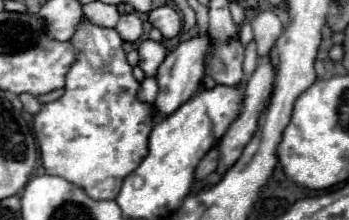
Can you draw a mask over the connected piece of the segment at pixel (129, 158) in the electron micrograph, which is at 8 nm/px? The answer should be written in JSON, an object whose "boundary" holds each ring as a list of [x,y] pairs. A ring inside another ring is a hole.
{"boundary":[[[84,21],[70,41],[76,47],[76,63],[66,75],[66,93],[60,99],[42,105],[40,113],[34,115],[34,131],[40,143],[42,165],[48,175],[64,177],[66,181],[82,187],[92,199],[114,199],[124,177],[140,165],[142,157],[146,157],[148,133],[154,127],[152,105],[142,103],[136,97],[140,83],[132,77],[132,67],[126,61],[122,39],[116,29],[104,29]]]}

